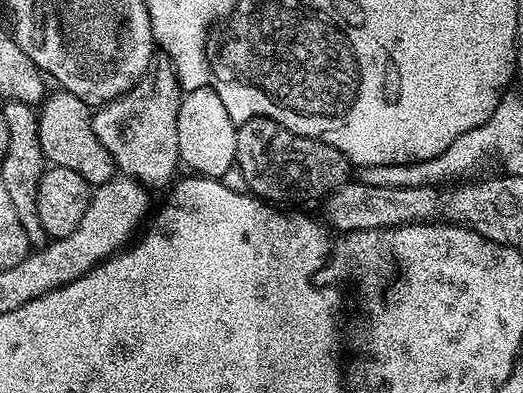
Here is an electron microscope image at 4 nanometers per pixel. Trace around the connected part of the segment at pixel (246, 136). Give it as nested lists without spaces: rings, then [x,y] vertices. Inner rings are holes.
[[[256,115],[247,121],[238,124],[236,133],[236,166],[240,171],[248,190],[266,201],[278,201],[283,193],[291,191],[321,191],[325,193],[341,186],[351,175],[351,164],[346,156],[335,149],[334,146],[327,145],[321,139],[307,138],[295,134],[278,122],[271,121],[262,115]]]

